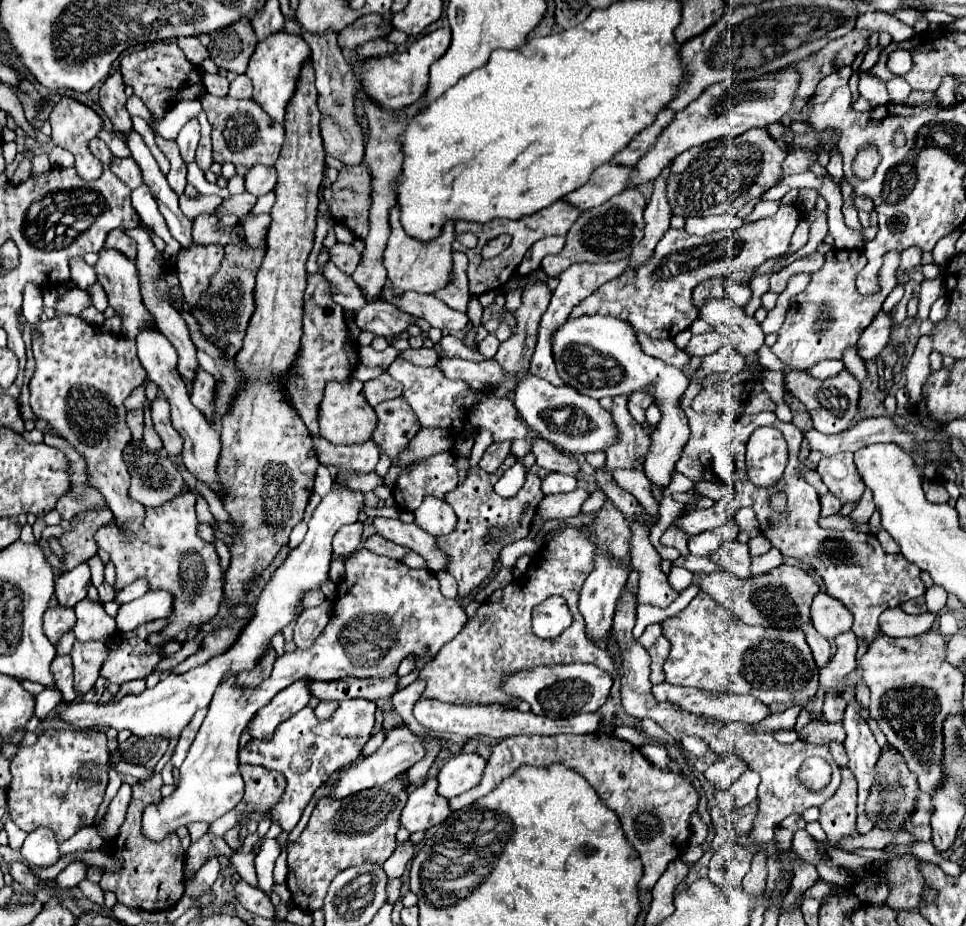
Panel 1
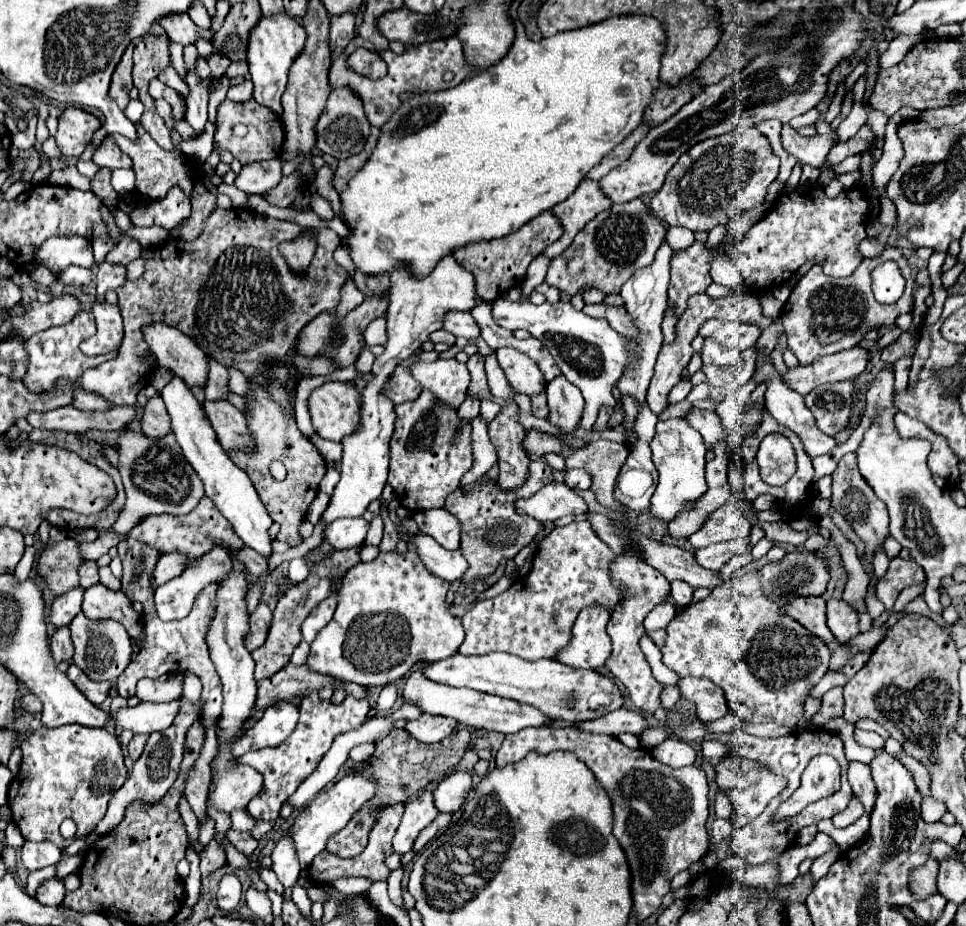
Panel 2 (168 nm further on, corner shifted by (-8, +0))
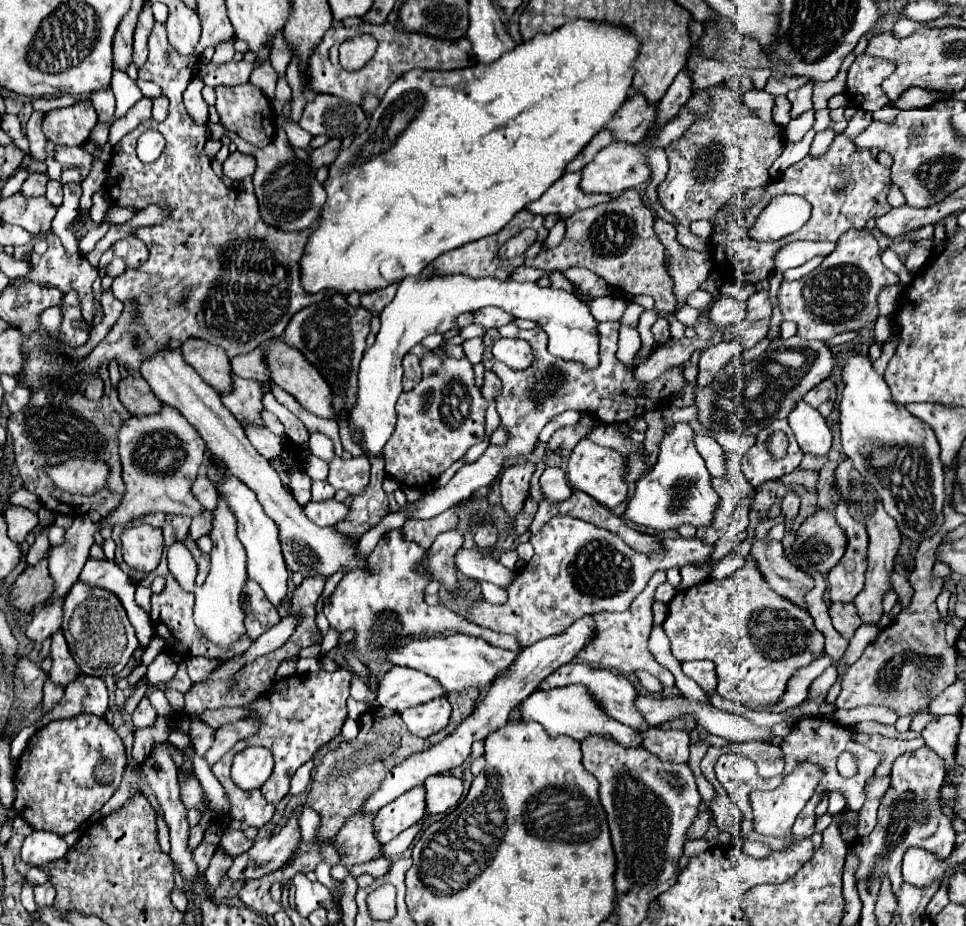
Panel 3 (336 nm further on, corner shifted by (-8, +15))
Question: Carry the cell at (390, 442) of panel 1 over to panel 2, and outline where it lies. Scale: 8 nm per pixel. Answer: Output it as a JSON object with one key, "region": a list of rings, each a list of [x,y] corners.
{"region":[[[422,391],[418,399],[396,405],[396,425],[390,441],[388,483],[396,499],[408,511],[444,507],[444,499],[460,489],[462,475],[472,467],[470,423],[456,417],[456,411],[440,407],[430,391]]]}

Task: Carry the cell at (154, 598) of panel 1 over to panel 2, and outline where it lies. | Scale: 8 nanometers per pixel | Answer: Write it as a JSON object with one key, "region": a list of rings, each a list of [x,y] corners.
{"region":[[[216,547],[210,555],[206,555],[200,563],[196,563],[196,567],[190,567],[190,569],[184,569],[178,577],[170,579],[168,583],[160,585],[156,589],[156,595],[154,595],[154,603],[156,603],[156,613],[162,621],[174,621],[174,619],[184,619],[192,605],[194,605],[194,599],[196,595],[210,583],[222,579],[226,573],[230,573],[232,569],[232,559],[230,559],[230,553],[224,549],[224,547]]]}

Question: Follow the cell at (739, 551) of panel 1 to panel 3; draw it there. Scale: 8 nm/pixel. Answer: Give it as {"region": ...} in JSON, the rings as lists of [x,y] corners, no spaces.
{"region":[[[572,516],[552,518],[540,532],[532,534],[530,544],[534,546],[534,556],[518,572],[514,584],[508,586],[508,602],[496,606],[480,600],[470,608],[468,616],[478,626],[516,636],[524,648],[564,632],[586,614],[628,610],[654,572],[704,562],[714,550],[714,546],[706,546],[698,538],[664,538],[660,552],[644,554],[632,550],[620,536]]]}

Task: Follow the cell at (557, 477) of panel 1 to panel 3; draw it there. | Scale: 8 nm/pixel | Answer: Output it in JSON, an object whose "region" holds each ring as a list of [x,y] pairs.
{"region":[[[588,438],[580,440],[570,458],[568,458],[568,482],[576,488],[598,500],[606,508],[616,508],[628,498],[628,484],[626,484],[626,474],[628,474],[628,458],[622,456],[616,450],[596,446]]]}

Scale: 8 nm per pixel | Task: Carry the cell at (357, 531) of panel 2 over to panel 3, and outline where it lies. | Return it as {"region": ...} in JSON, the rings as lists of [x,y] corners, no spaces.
{"region":[[[322,500],[322,502],[308,502],[304,506],[306,516],[318,526],[336,526],[348,514],[348,506],[336,500]]]}

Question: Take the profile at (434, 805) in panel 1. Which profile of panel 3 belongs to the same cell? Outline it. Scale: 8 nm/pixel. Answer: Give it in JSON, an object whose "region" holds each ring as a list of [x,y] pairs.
{"region":[[[416,786],[380,808],[376,818],[372,820],[376,840],[380,844],[386,844],[406,828],[420,822],[424,816],[424,804],[424,788]]]}

